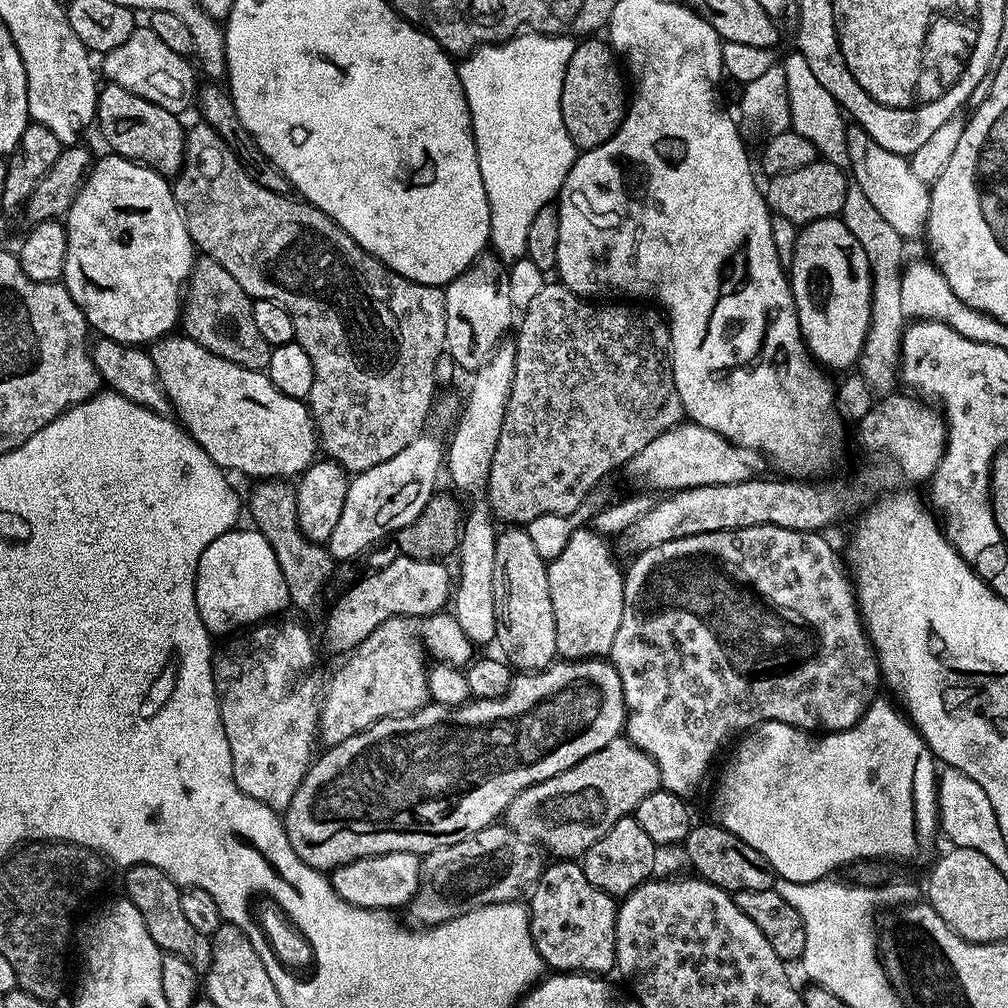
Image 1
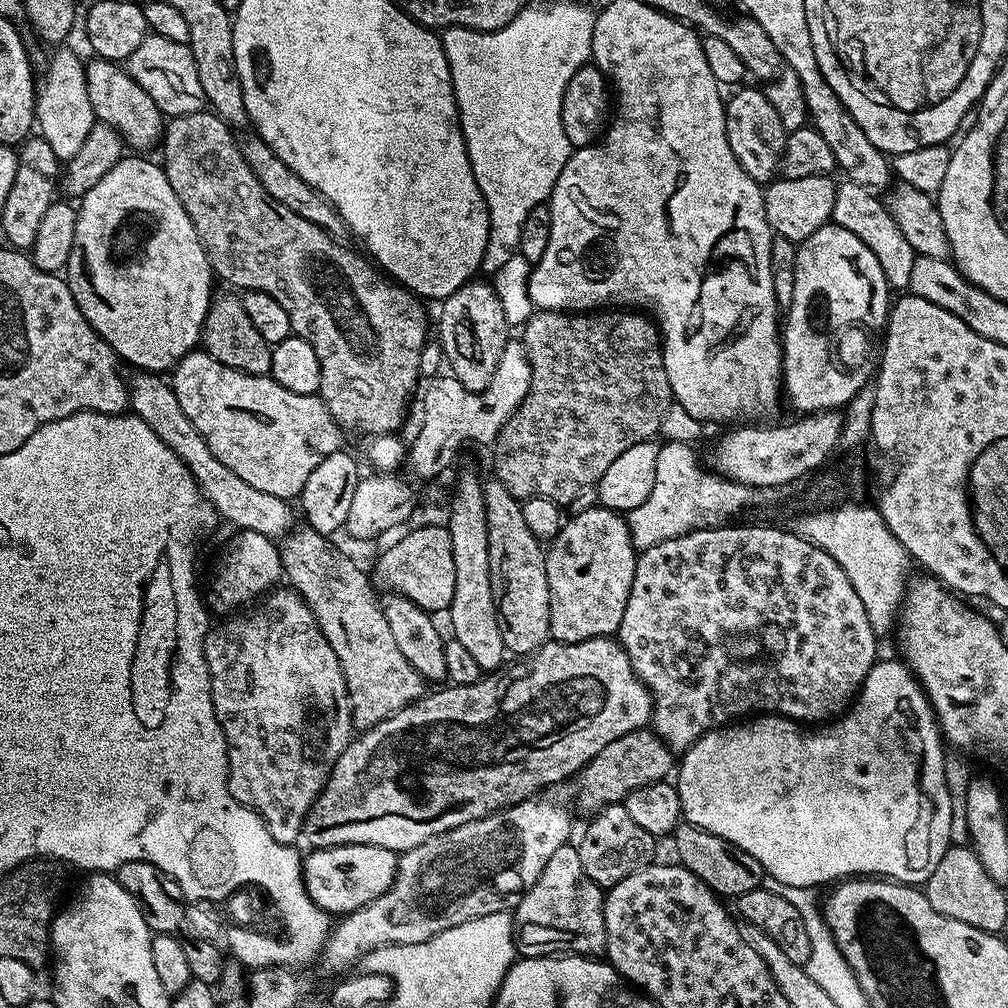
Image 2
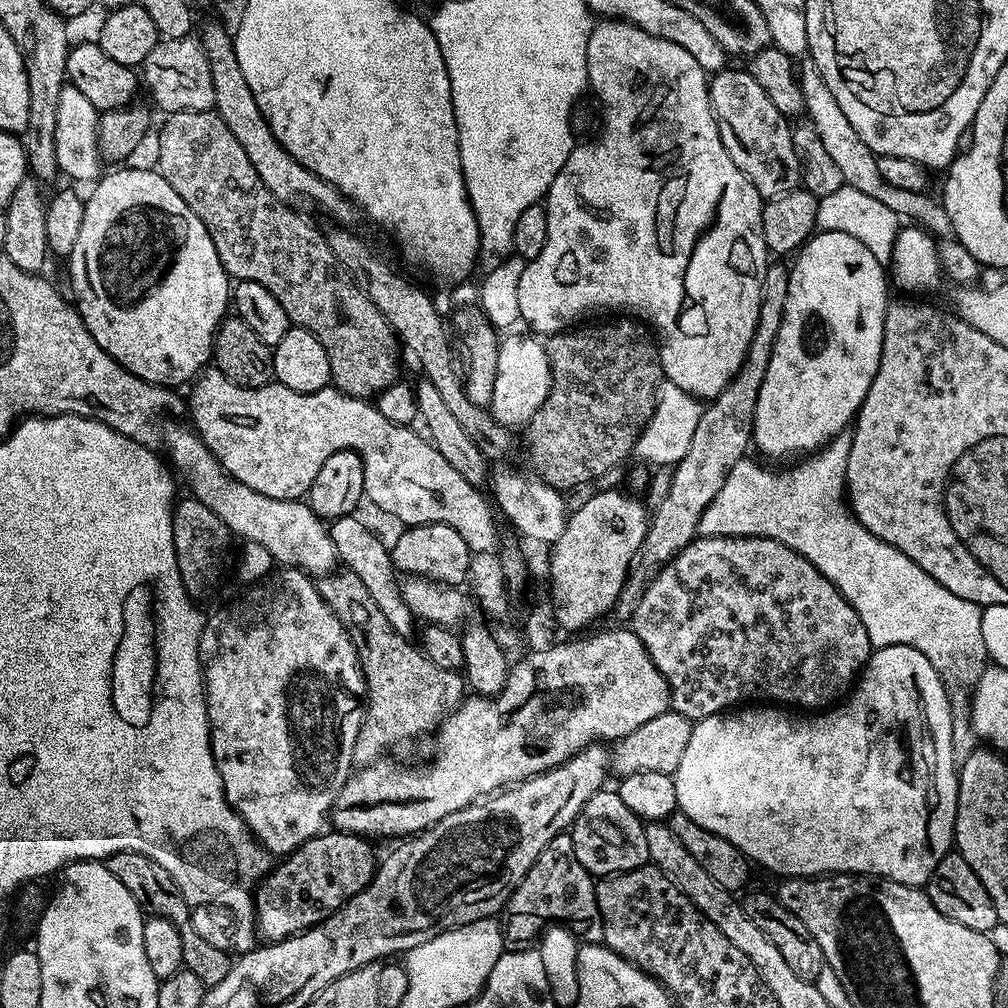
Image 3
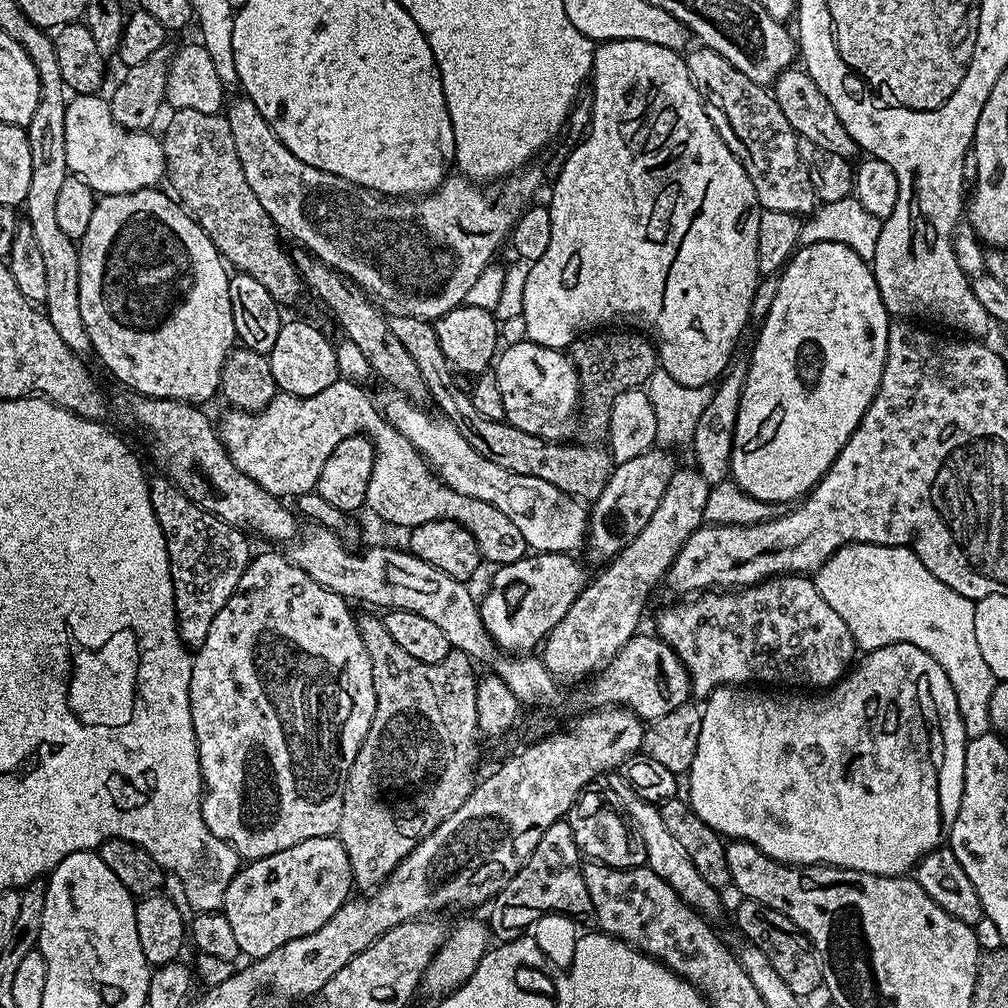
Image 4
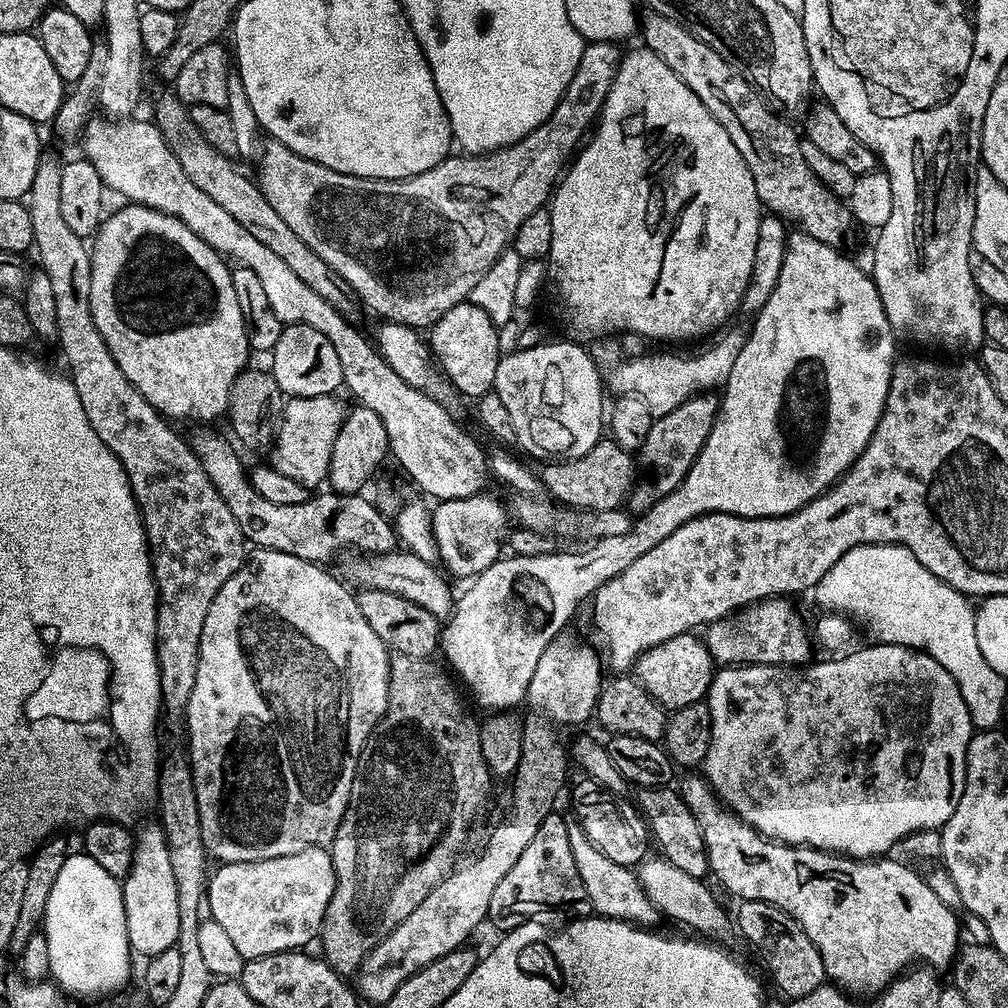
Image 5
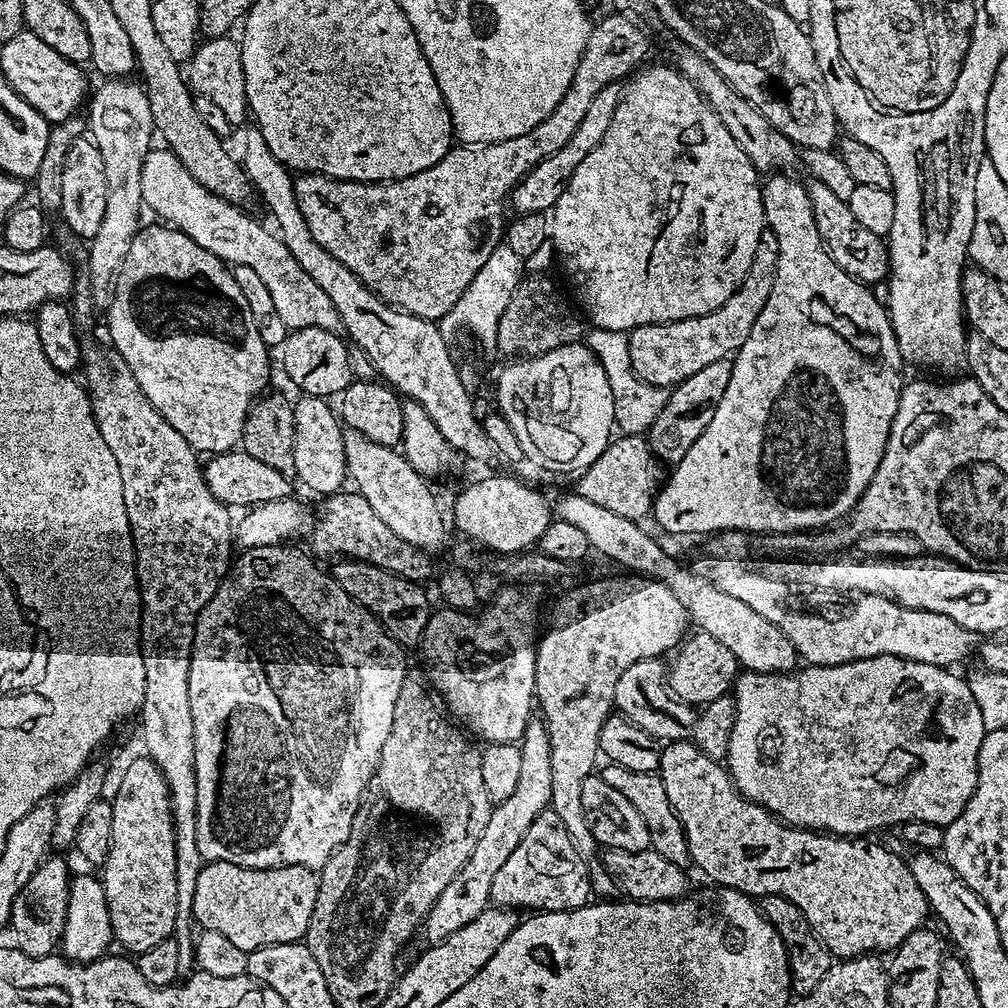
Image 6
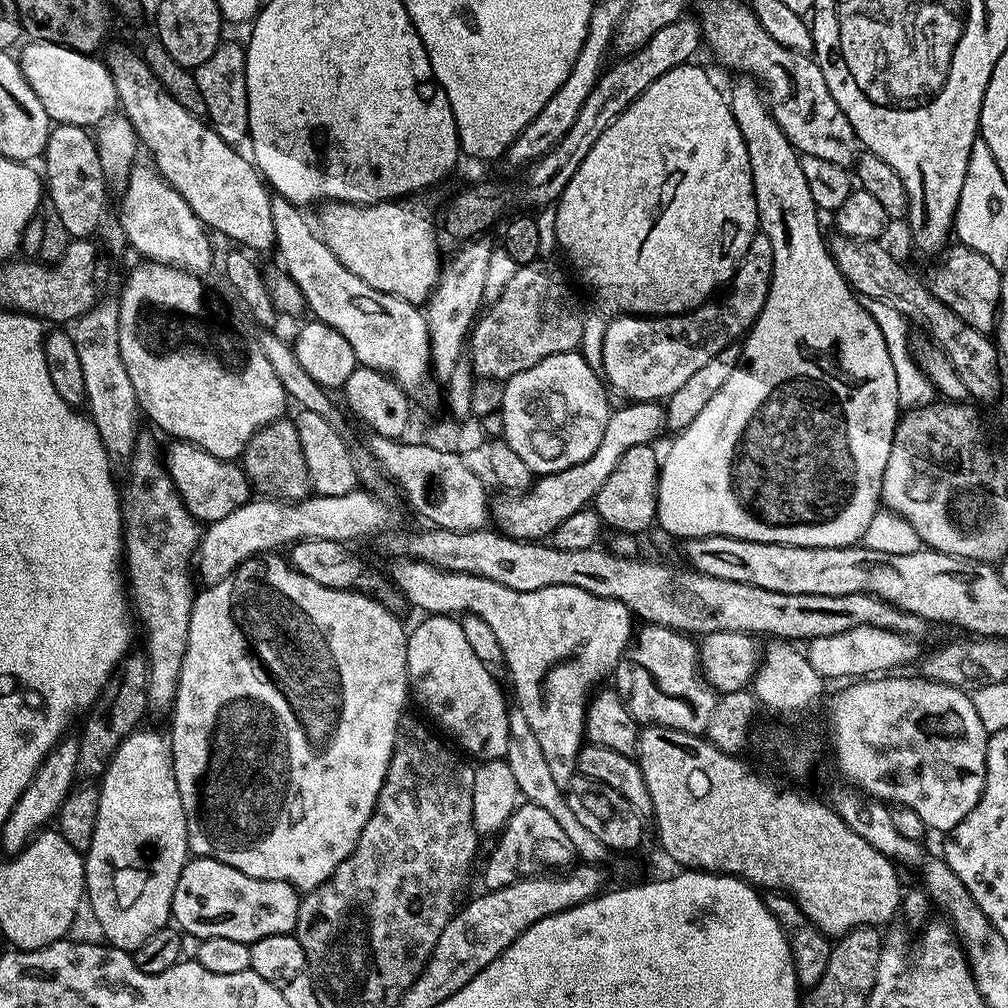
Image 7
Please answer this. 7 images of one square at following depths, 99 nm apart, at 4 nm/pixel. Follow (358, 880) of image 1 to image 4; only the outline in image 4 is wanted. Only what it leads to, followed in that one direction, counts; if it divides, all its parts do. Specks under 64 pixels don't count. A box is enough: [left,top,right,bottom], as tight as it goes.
[222,835,353,960]

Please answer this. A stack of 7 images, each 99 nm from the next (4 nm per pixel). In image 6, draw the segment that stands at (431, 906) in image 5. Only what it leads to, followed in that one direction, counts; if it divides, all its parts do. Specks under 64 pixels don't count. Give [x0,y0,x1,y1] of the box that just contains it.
[422,718,552,945]

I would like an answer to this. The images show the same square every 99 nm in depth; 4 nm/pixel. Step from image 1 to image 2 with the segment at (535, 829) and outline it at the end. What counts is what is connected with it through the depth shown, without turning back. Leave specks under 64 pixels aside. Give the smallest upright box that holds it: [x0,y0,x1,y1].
[574,727,674,814]

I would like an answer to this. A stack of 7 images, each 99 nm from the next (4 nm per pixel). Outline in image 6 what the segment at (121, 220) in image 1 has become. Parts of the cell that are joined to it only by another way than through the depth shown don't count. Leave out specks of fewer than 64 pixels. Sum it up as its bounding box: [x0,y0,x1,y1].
[106,223,269,454]

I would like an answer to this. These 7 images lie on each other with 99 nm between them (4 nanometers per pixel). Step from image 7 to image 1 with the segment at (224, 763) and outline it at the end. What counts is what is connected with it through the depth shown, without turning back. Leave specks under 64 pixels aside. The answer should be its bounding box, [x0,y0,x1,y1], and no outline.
[212,619,320,810]

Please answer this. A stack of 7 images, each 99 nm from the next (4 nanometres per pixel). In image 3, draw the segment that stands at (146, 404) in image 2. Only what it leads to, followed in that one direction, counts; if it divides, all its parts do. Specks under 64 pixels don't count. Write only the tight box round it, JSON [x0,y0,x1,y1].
[162,422,337,578]

